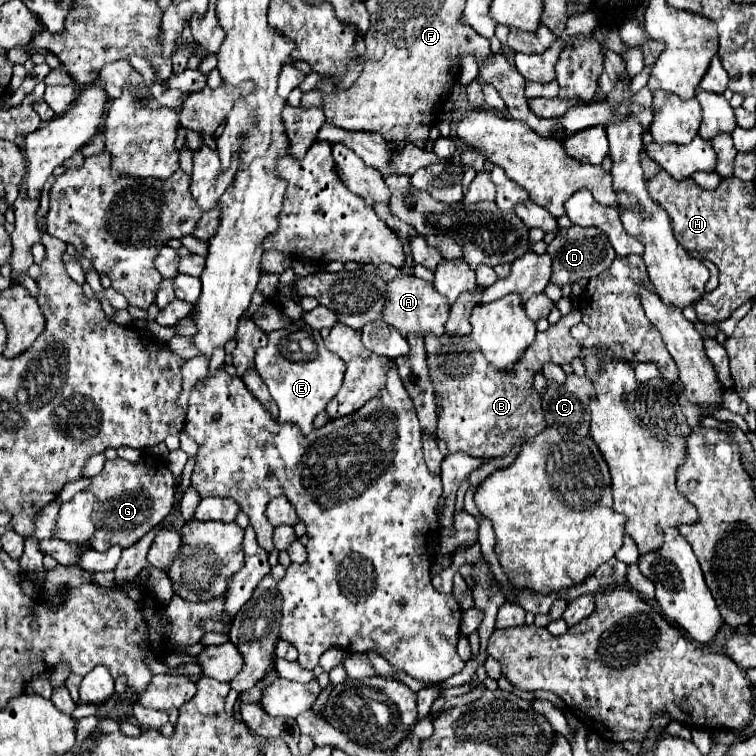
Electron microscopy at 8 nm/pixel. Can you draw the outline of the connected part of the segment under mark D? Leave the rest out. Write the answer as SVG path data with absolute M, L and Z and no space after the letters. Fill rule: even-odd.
M572 225L568 229L560 229L556 239L548 243L548 251L552 257L552 277L550 283L562 287L562 285L572 285L578 279L590 279L592 275L598 275L600 271L608 269L612 259L616 257L608 237L596 229L596 227L580 227Z

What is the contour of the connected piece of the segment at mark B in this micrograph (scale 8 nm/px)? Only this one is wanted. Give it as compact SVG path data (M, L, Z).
M580 311L560 317L558 323L550 325L544 333L538 333L510 375L488 367L470 337L452 339L450 335L442 335L440 339L426 339L430 377L434 385L440 387L444 399L444 411L438 417L436 435L446 441L450 453L462 451L480 459L496 459L512 451L518 441L526 443L546 429L538 391L532 387L532 375L542 369L544 361L562 365L582 353L580 343L570 335L570 327L576 323L580 323Z

